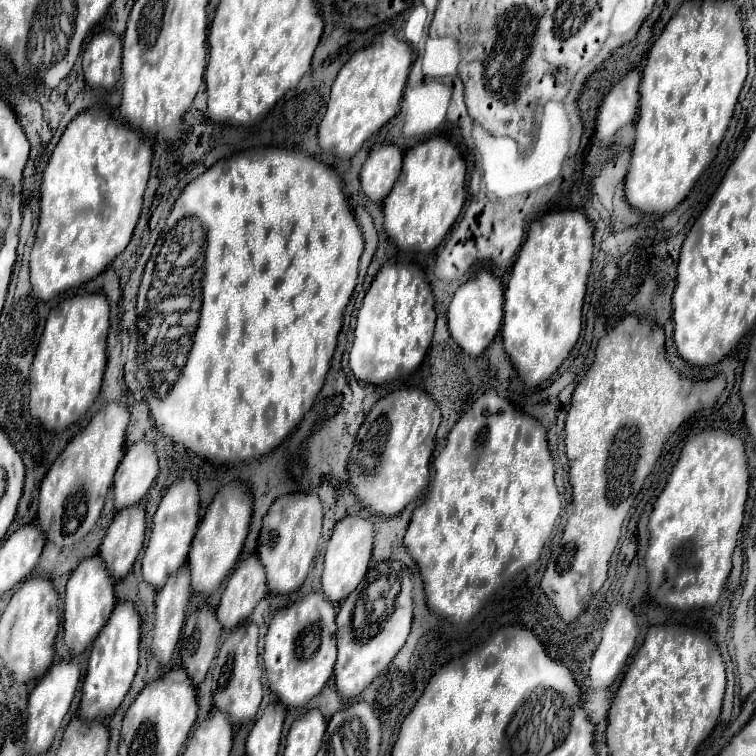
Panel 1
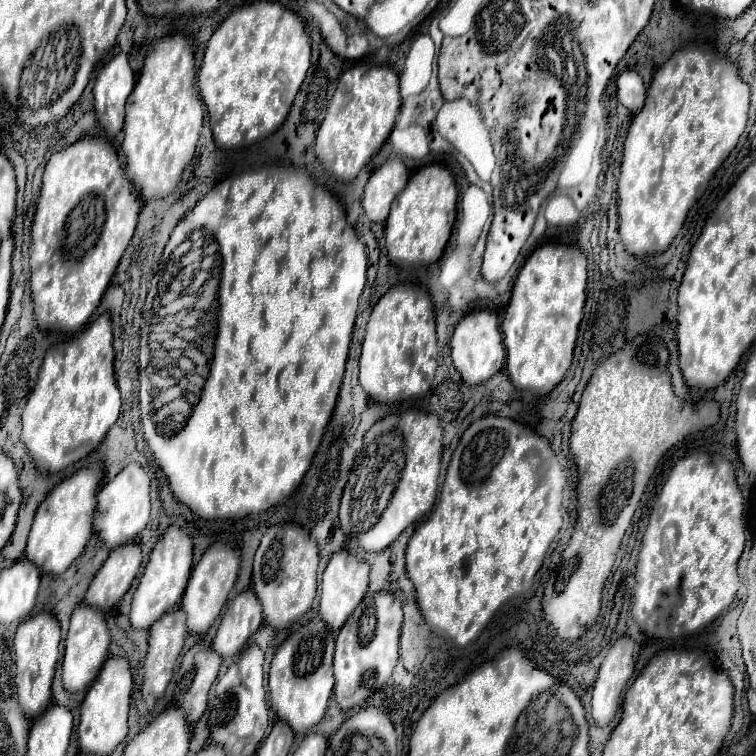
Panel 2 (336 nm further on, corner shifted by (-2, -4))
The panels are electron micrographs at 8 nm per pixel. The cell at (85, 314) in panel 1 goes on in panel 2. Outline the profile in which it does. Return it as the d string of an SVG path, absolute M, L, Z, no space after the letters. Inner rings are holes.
M102 313L74 341L52 345L22 413L22 441L40 471L56 473L94 451L120 415L114 377L112 321Z

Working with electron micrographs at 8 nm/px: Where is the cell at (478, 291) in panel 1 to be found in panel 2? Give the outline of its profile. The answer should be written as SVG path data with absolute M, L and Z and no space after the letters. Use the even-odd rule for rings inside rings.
M474 309L472 313L464 315L464 319L454 329L454 335L450 339L450 349L452 349L450 353L452 363L466 383L478 385L490 379L504 365L504 341L502 341L498 313L490 309Z

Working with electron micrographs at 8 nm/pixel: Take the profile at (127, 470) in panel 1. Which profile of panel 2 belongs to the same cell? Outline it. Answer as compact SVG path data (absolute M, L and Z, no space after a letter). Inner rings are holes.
M130 463L112 481L108 481L98 493L98 511L94 517L96 535L110 547L120 547L128 541L136 541L150 519L150 479L144 469Z

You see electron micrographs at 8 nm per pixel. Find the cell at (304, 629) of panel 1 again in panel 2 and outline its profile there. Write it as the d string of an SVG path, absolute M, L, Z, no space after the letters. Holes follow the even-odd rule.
M314 619L294 631L272 657L268 671L270 703L276 709L278 719L286 721L294 729L294 733L308 731L324 717L328 699L334 689L334 641L334 631L322 619Z

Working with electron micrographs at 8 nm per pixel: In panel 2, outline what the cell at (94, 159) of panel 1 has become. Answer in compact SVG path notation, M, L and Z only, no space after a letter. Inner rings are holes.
M82 137L50 157L42 175L42 189L36 217L32 223L30 247L30 289L34 303L34 319L40 329L78 331L98 307L110 279L128 247L138 221L142 201L126 175L126 169L104 137Z

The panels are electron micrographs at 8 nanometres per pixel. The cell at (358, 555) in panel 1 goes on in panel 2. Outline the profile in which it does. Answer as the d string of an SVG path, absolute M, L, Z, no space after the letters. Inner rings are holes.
M346 549L332 555L330 563L324 569L322 585L320 585L320 615L332 629L340 629L346 623L346 617L350 617L350 613L362 601L368 589L368 573L370 573L370 565L366 561L360 561L356 555L348 553Z

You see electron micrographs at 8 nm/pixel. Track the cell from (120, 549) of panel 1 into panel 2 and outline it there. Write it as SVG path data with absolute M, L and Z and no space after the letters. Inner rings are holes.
M126 543L110 551L108 559L92 579L84 601L102 611L110 611L136 579L142 563L138 543Z

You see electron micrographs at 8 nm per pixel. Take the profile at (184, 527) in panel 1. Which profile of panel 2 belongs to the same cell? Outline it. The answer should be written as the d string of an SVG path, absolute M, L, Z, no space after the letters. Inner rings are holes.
M170 525L164 535L158 539L150 553L150 561L144 569L144 575L138 583L138 589L134 593L132 611L130 611L130 623L136 629L148 629L166 609L172 609L180 603L190 571L192 571L192 537L178 525Z

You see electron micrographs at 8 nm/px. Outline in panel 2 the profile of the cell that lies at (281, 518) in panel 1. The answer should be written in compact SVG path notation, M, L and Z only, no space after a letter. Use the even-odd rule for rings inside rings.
M284 523L268 527L254 555L252 587L264 607L264 621L272 629L284 629L298 621L310 607L316 595L318 545L302 525Z

